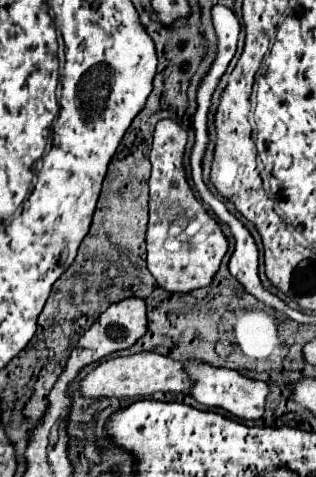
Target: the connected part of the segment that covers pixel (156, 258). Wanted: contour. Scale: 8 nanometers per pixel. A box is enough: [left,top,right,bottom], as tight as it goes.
[146,119,228,291]

